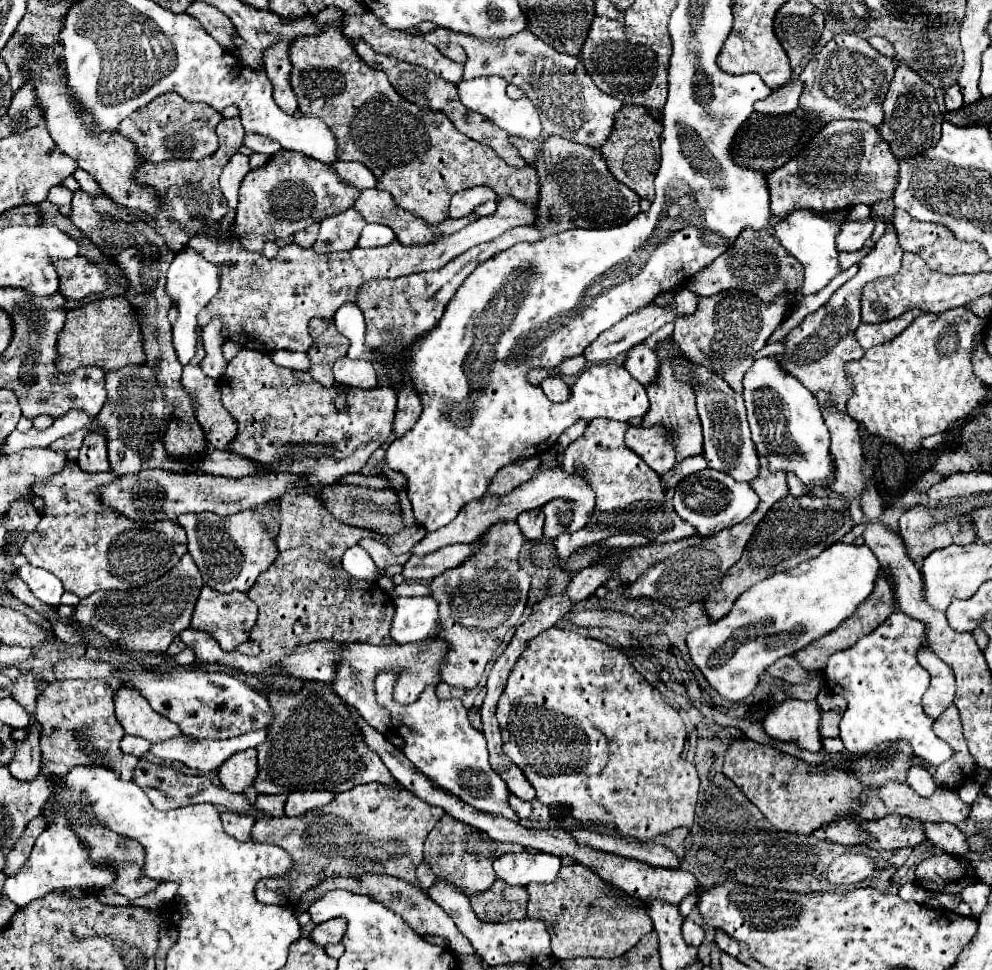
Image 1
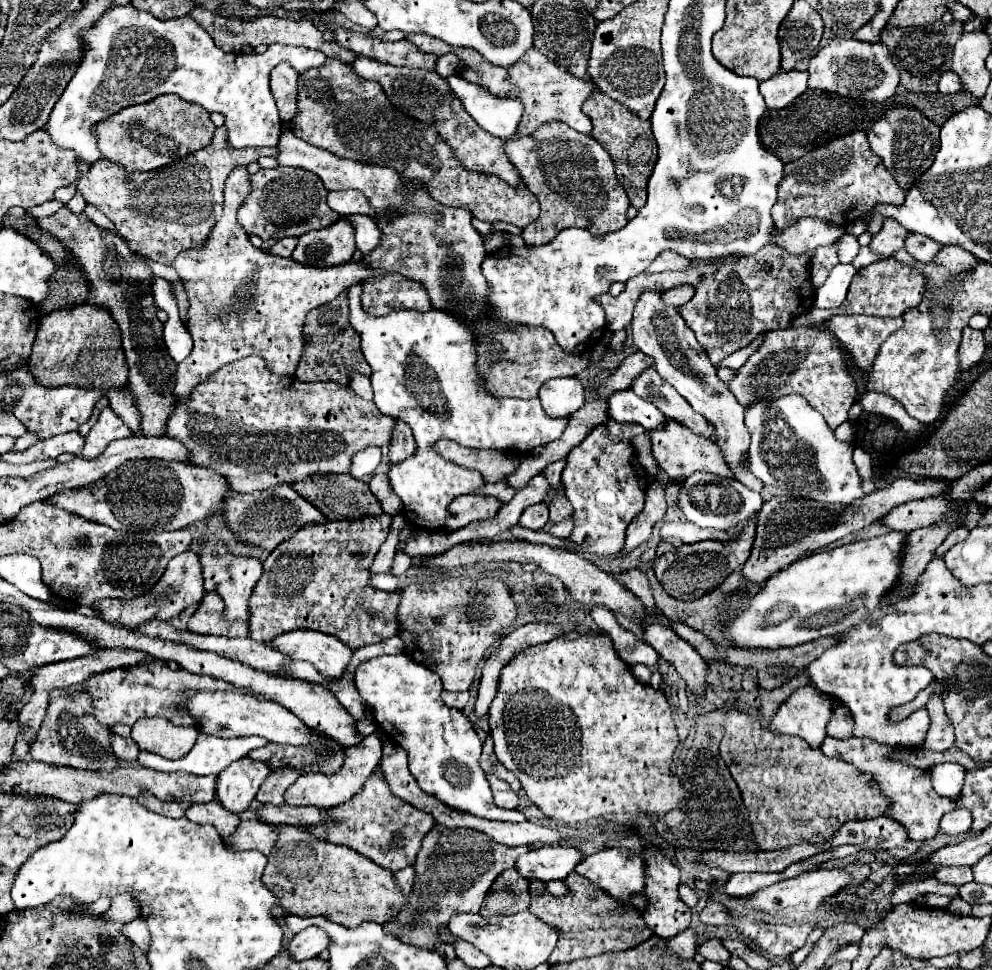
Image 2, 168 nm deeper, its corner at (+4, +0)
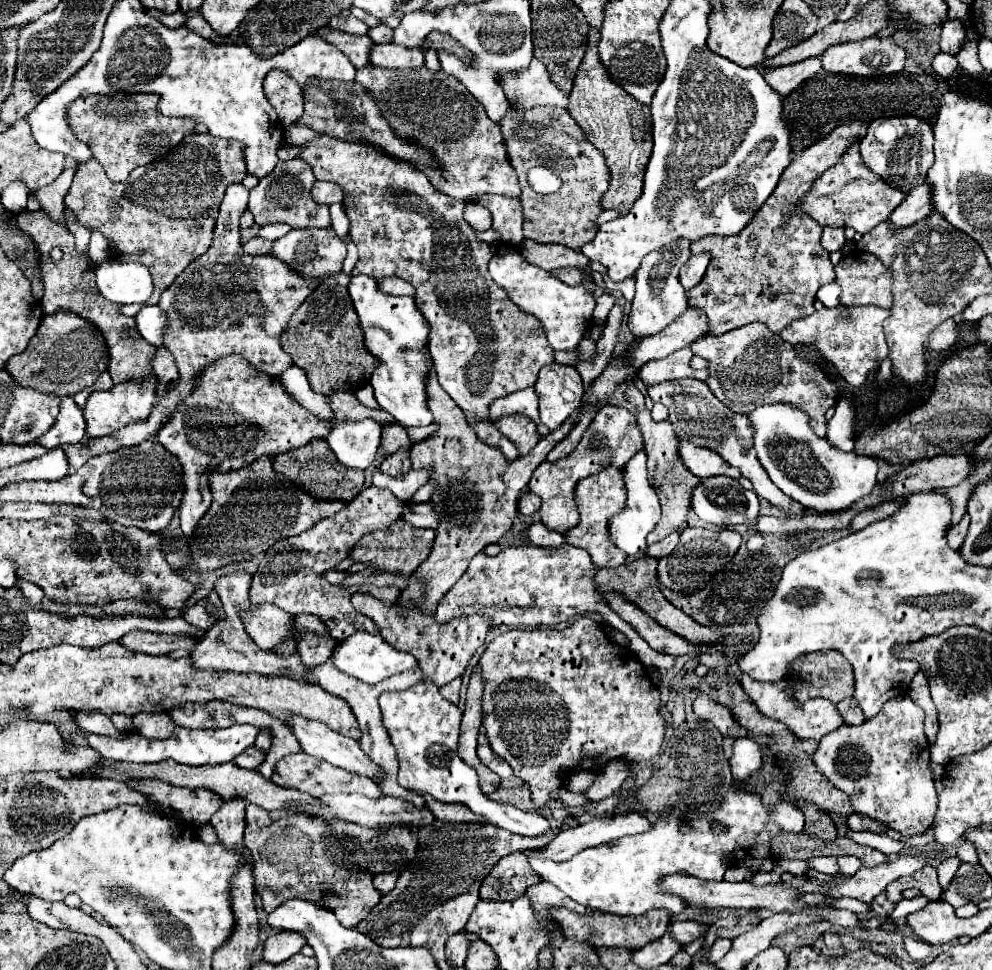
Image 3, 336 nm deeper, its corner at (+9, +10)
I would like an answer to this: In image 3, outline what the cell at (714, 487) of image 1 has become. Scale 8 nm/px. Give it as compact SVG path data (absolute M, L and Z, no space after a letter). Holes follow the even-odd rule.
M711 476L711 478L703 478L699 482L699 486L693 488L691 508L703 522L709 522L709 524L717 524L717 526L745 524L745 526L749 526L757 520L759 498L753 490L745 490L737 480L733 480L729 476Z

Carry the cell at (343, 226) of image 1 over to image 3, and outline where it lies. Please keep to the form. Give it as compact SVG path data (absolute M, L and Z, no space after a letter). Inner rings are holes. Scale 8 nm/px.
M331 226L329 228L291 230L283 238L275 240L271 254L277 256L279 260L287 262L291 268L295 268L295 272L305 274L307 278L323 278L323 276L337 274L341 270L343 260L347 256L347 244L335 234L335 230Z

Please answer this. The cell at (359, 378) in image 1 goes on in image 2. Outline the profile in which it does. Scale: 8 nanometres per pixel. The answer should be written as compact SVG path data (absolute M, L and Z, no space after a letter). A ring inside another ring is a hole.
M354 374L350 380L350 388L364 400L372 400L372 386L370 386L370 378L362 376L362 374Z

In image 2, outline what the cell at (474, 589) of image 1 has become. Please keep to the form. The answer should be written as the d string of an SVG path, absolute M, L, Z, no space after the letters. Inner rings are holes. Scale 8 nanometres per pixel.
M450 576L436 582L408 584L402 590L396 612L398 636L404 642L404 652L424 666L434 666L448 692L470 690L478 662L484 658L486 650L502 638L514 618L516 606L510 590L500 578L490 576Z

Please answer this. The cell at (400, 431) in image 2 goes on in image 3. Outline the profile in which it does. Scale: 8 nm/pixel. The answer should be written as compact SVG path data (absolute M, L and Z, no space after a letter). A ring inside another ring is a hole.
M405 448L389 454L379 466L379 470L383 470L385 474L391 474L391 476L405 474L409 468L411 468L411 460L409 460L409 450L405 450Z

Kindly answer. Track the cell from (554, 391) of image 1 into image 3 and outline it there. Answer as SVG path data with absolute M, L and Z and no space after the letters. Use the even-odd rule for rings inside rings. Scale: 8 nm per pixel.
M551 364L539 370L535 392L539 396L541 422L545 422L549 430L555 430L579 408L583 380L575 366Z

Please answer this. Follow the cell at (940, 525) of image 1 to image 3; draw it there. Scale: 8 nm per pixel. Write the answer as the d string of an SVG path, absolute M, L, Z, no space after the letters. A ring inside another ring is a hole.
M965 514L957 526L949 528L949 532L947 532L947 544L949 544L953 550L957 550L957 548L961 546L963 538L965 538L965 534L967 534L967 526L969 526L969 516Z

